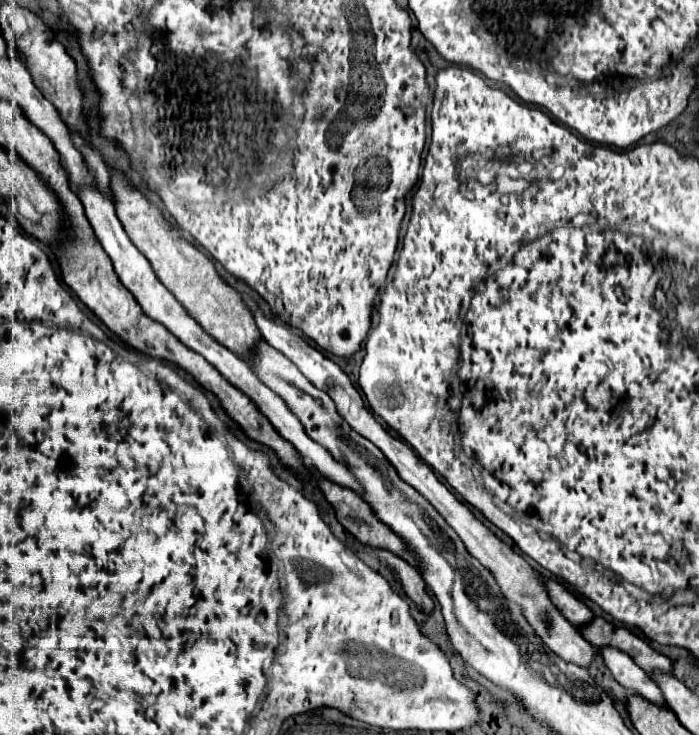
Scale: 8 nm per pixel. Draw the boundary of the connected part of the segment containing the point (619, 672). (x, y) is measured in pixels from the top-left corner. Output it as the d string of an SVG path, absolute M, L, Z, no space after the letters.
M599 647L599 651L617 683L621 683L631 693L645 695L645 699L649 699L657 705L665 705L663 695L659 695L659 687L655 687L655 683L651 683L651 677L627 653L623 653L615 647Z

